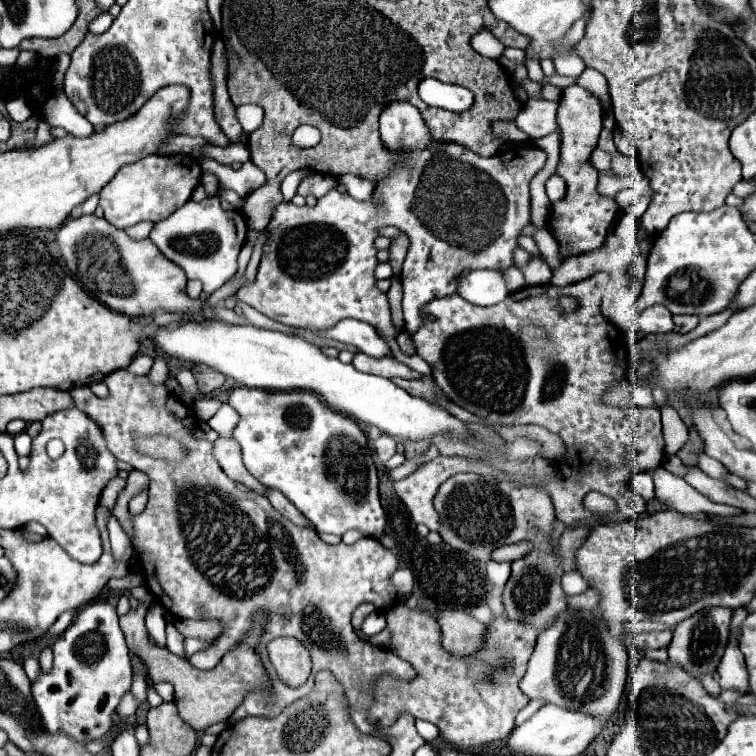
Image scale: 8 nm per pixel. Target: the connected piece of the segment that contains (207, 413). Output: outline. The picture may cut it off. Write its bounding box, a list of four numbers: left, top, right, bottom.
[194,397,222,422]

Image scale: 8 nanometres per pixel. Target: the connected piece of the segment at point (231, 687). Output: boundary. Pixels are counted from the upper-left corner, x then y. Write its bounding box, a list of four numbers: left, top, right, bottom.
[120,606,268,730]

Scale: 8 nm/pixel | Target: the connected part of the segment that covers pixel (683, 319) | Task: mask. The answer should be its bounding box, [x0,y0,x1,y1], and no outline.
[672,316,700,334]

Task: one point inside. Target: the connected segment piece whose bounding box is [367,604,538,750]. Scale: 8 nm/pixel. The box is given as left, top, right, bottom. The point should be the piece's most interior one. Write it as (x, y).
(474, 701)

